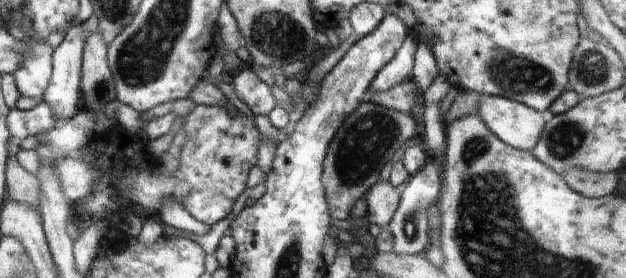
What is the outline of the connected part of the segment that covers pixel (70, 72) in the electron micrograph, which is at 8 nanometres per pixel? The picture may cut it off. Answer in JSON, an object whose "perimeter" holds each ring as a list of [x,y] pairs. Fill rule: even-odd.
{"perimeter":[[[80,25],[66,32],[63,42],[51,55],[52,75],[42,101],[49,103],[53,113],[64,120],[71,119],[80,106],[82,54],[85,37]]]}

